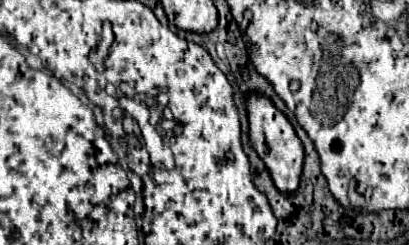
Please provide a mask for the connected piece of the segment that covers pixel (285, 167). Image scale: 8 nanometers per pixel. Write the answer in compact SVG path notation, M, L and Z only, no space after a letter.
M249 95L247 115L249 115L251 147L257 151L257 155L269 169L269 175L271 175L275 187L285 195L293 195L299 189L299 177L301 177L301 169L303 169L303 145L301 145L299 137L295 135L291 123L263 95Z

